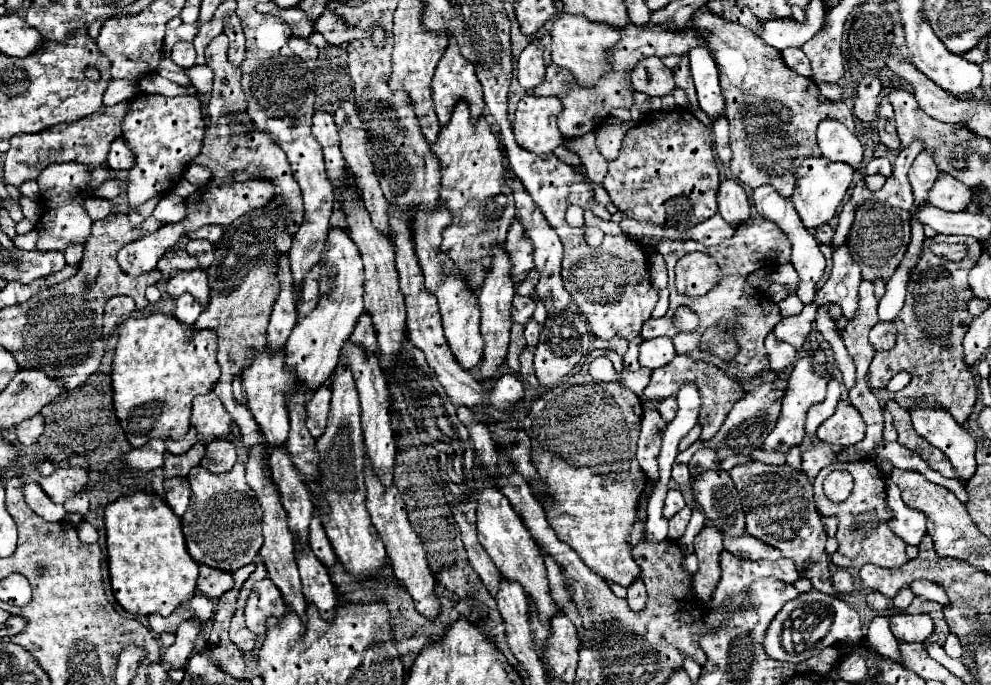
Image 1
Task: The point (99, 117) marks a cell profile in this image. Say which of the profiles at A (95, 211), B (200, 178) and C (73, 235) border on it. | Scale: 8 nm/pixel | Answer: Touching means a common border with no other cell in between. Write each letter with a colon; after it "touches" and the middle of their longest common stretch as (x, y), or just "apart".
A: apart
B: apart
C: touches (69, 161)

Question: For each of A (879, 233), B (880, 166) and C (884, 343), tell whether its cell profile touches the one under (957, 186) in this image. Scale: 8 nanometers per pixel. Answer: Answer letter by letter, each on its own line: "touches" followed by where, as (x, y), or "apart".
A: apart
B: apart
C: apart

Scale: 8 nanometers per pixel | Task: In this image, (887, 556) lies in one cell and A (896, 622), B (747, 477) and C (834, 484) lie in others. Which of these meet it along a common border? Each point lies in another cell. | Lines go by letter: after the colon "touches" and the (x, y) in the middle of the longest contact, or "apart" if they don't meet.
A: apart
B: touches (814, 501)
C: touches (849, 493)

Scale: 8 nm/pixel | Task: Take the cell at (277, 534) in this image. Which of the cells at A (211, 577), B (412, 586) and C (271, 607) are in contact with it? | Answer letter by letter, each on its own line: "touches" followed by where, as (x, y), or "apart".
A: apart
B: apart
C: touches (279, 591)

